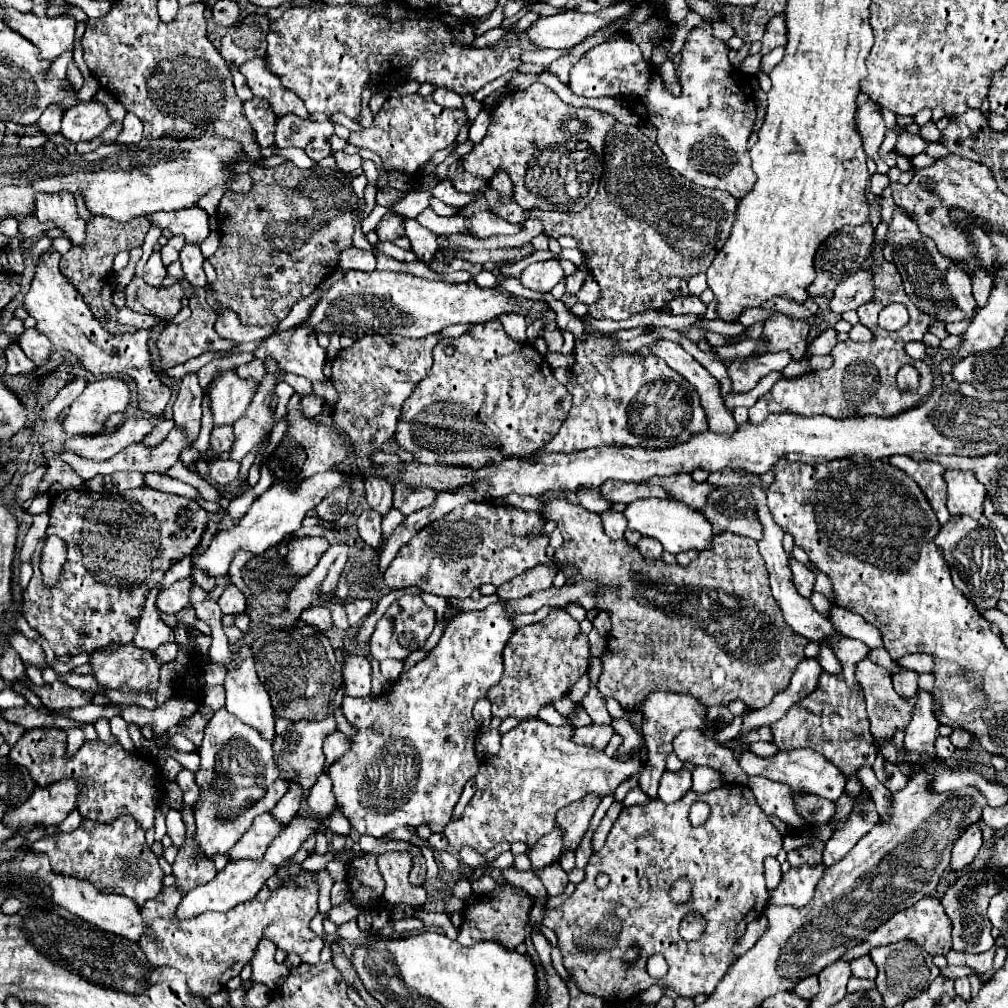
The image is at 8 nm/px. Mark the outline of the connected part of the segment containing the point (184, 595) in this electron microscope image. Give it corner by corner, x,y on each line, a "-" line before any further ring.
193,578
177,580
173,586
165,588
157,596
157,608
165,614
177,614
189,604
189,592
193,586

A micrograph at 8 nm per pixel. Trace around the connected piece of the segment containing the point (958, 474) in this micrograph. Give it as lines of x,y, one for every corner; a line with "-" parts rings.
945,470
945,482
949,488
947,496
947,510
951,516
967,514
973,520
983,516
983,500
985,500
985,486
979,484
973,472
963,470

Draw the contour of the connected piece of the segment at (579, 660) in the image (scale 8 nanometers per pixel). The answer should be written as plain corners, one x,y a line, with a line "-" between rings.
553,608
545,620
513,632
503,650
503,664
505,674
487,694
493,704
493,716
501,720
507,716
515,716
517,720
537,718
543,706
563,698
587,672
589,642
587,636
581,634
579,622
573,620
567,610

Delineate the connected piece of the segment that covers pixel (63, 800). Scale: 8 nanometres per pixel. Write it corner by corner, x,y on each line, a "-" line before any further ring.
63,778
47,788
35,788
33,796
17,810
9,810
3,818
13,828
31,828
35,824
61,824
71,810
77,808
79,780

